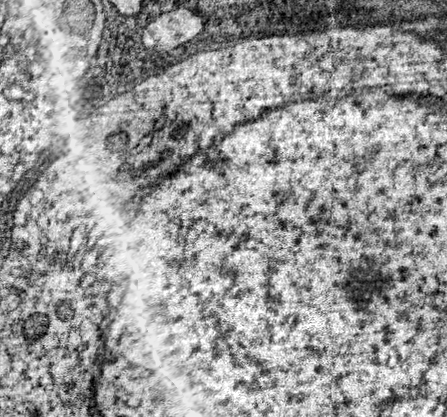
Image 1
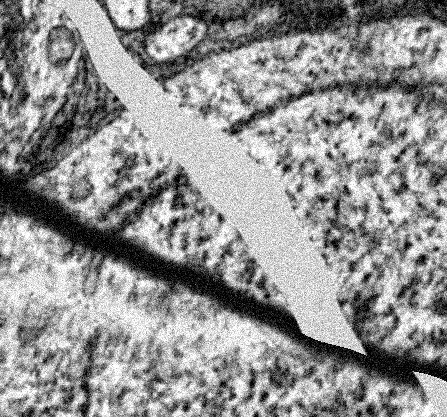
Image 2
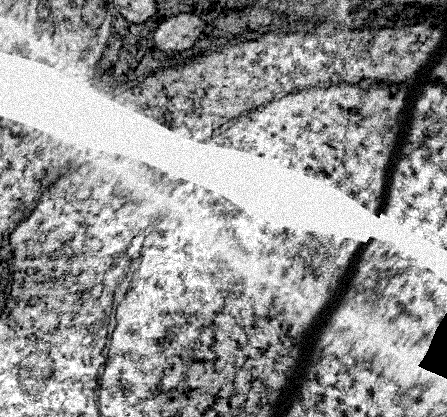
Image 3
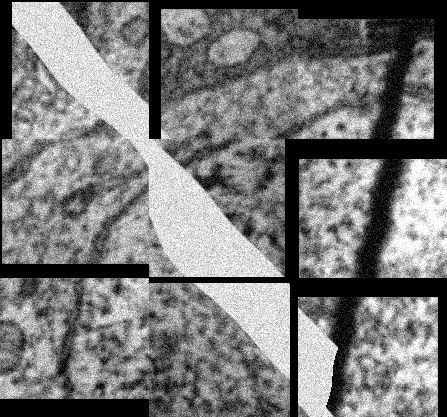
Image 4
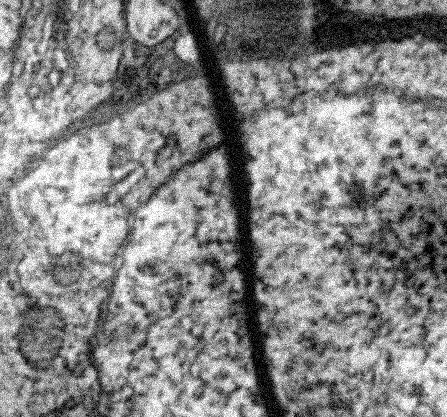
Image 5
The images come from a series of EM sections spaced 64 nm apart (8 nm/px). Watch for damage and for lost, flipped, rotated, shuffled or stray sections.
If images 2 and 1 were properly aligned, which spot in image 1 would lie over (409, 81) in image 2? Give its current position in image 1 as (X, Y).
(395, 85)

